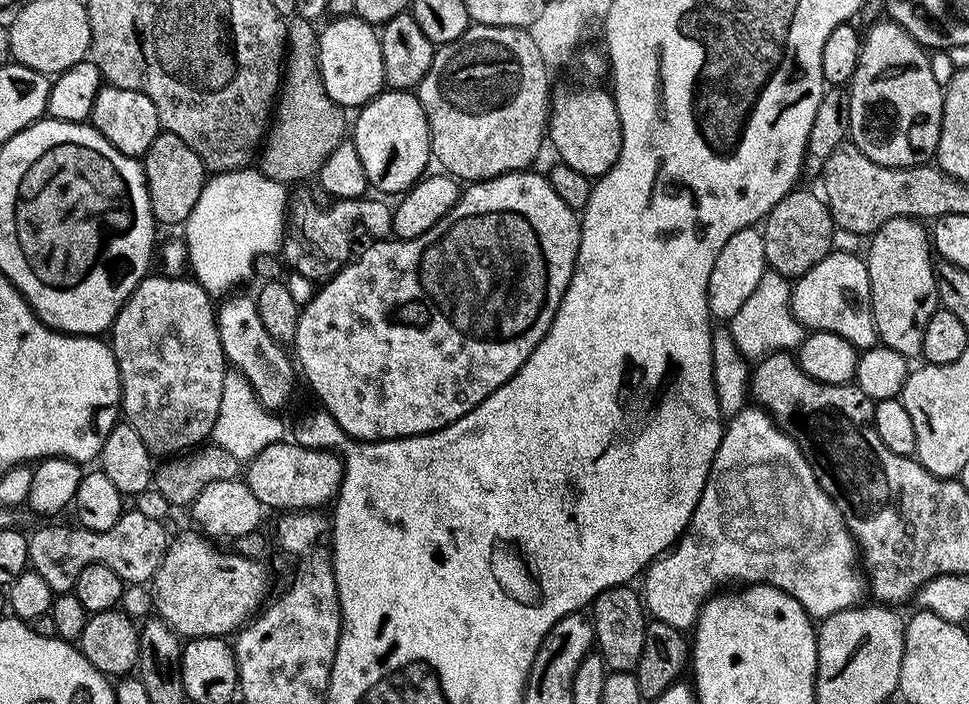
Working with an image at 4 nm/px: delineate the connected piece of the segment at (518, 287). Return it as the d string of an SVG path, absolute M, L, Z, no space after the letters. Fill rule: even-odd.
M543 171L507 172L489 180L469 183L461 191L458 202L426 234L413 240L387 238L372 244L356 261L345 263L337 276L332 276L324 285L317 287L308 304L299 309L297 332L291 343L296 346L294 360L299 371L308 379L314 395L320 399L319 407L332 415L334 422L353 440L375 442L378 440L401 440L407 436L427 436L447 424L460 420L470 410L477 408L494 390L502 387L510 377L516 375L526 358L548 333L556 316L558 306L568 289L572 277L572 266L578 258L580 245L580 222L572 211L550 186Z

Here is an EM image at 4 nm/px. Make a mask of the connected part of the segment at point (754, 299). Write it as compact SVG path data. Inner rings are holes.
M775 270L765 271L754 294L750 294L750 298L742 302L742 310L732 316L730 331L738 352L745 358L763 358L781 350L799 349L804 342L806 329L792 313L792 288L789 281Z

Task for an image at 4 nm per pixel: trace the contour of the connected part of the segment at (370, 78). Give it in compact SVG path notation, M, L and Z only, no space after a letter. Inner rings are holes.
M355 14L329 19L324 26L318 32L318 49L326 94L345 110L359 110L379 96L385 87L382 46L377 29Z

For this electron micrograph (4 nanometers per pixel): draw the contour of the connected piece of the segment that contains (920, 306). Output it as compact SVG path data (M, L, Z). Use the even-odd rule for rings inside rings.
M898 216L877 229L871 237L866 263L870 290L872 291L872 313L876 323L876 335L879 343L895 352L901 352L906 358L919 357L924 347L924 331L930 318L938 311L937 273L932 266L933 249L930 247L930 232L919 219L911 216Z

